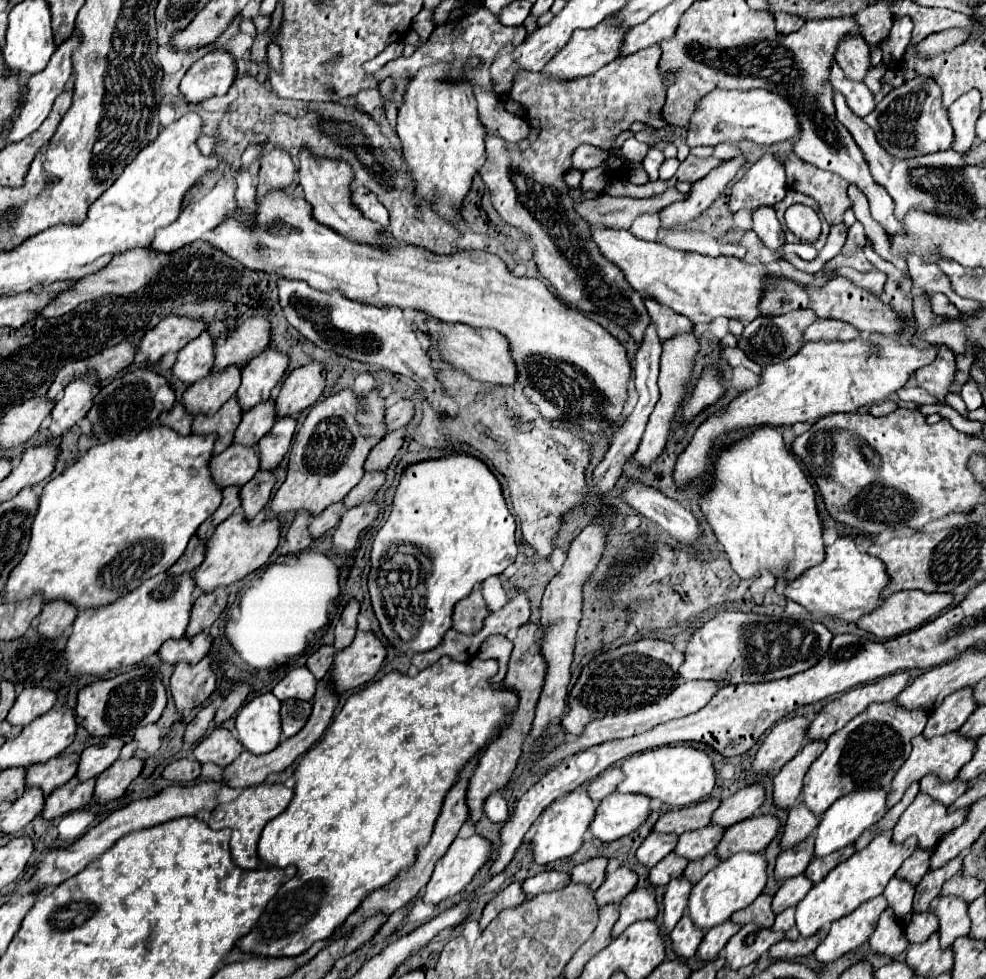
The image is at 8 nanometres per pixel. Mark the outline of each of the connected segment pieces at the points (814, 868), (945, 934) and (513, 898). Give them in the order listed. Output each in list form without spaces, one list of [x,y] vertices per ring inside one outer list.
[[[846,847],[846,849],[840,849],[840,851],[832,853],[832,855],[824,857],[824,859],[812,859],[810,865],[806,867],[804,875],[808,875],[808,879],[812,883],[820,883],[838,863],[842,863],[844,859],[848,859],[852,853],[854,853],[854,847]]]
[[[938,897],[938,903],[934,907],[934,913],[938,917],[938,935],[940,935],[940,947],[948,949],[958,937],[966,937],[970,931],[970,919],[968,919],[968,905],[962,899],[942,899]]]
[[[510,883],[508,887],[504,887],[482,911],[482,917],[480,917],[480,929],[486,929],[488,923],[504,909],[512,909],[512,907],[518,907],[522,901],[524,901],[524,893],[522,893],[522,885],[520,883]]]

